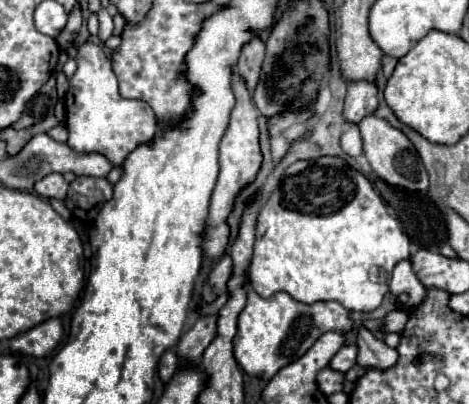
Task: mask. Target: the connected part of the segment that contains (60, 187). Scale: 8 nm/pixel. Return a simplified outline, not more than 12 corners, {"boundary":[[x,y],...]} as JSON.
{"boundary":[[51,173],[35,183],[41,197],[63,199],[67,181]]}

